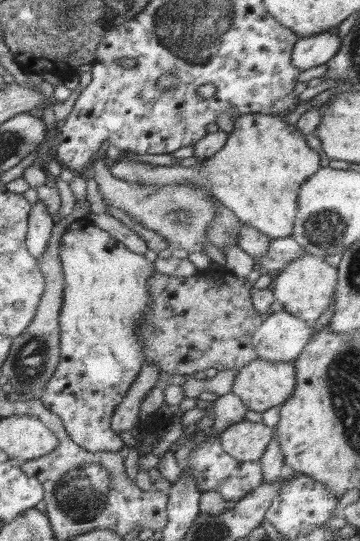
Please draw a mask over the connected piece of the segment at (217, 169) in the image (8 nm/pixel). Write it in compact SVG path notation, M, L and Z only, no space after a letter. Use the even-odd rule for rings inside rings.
M242 114L233 121L233 128L226 134L224 145L196 169L126 160L110 163L110 169L121 180L137 184L204 186L243 225L255 228L270 240L287 238L293 234L299 185L325 162L322 155L313 151L295 129L278 116Z

